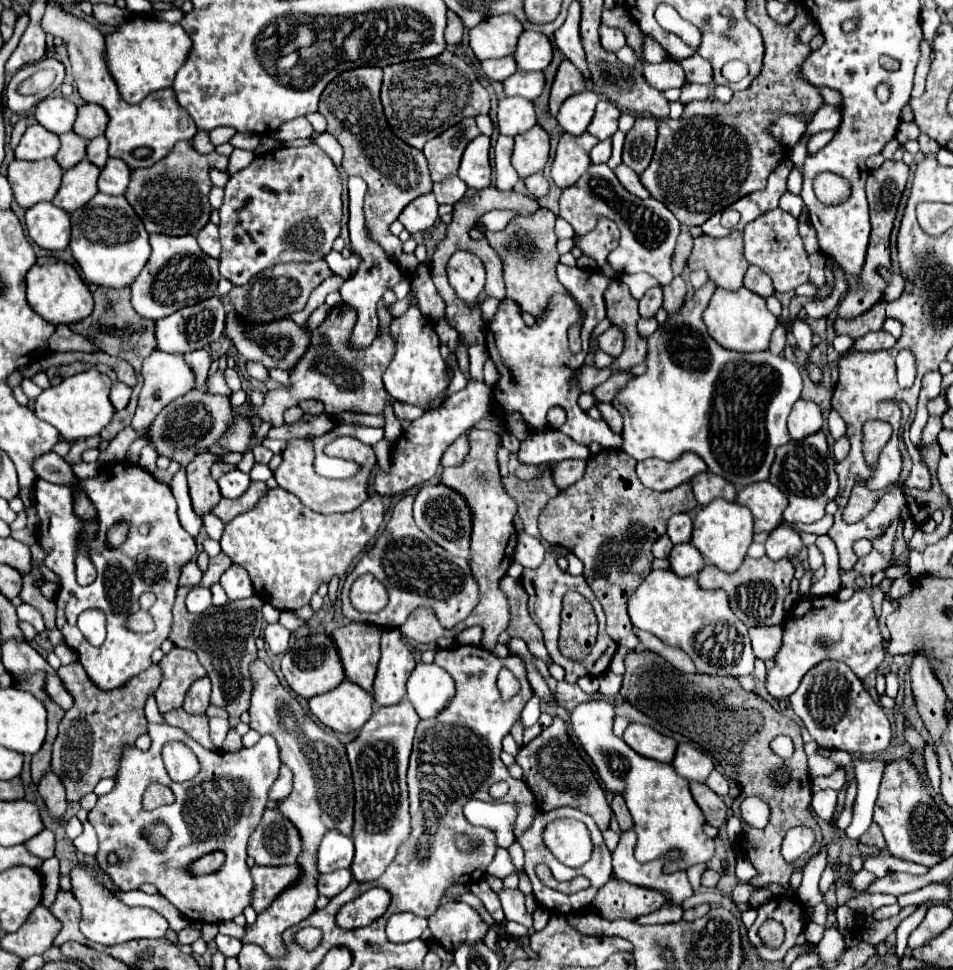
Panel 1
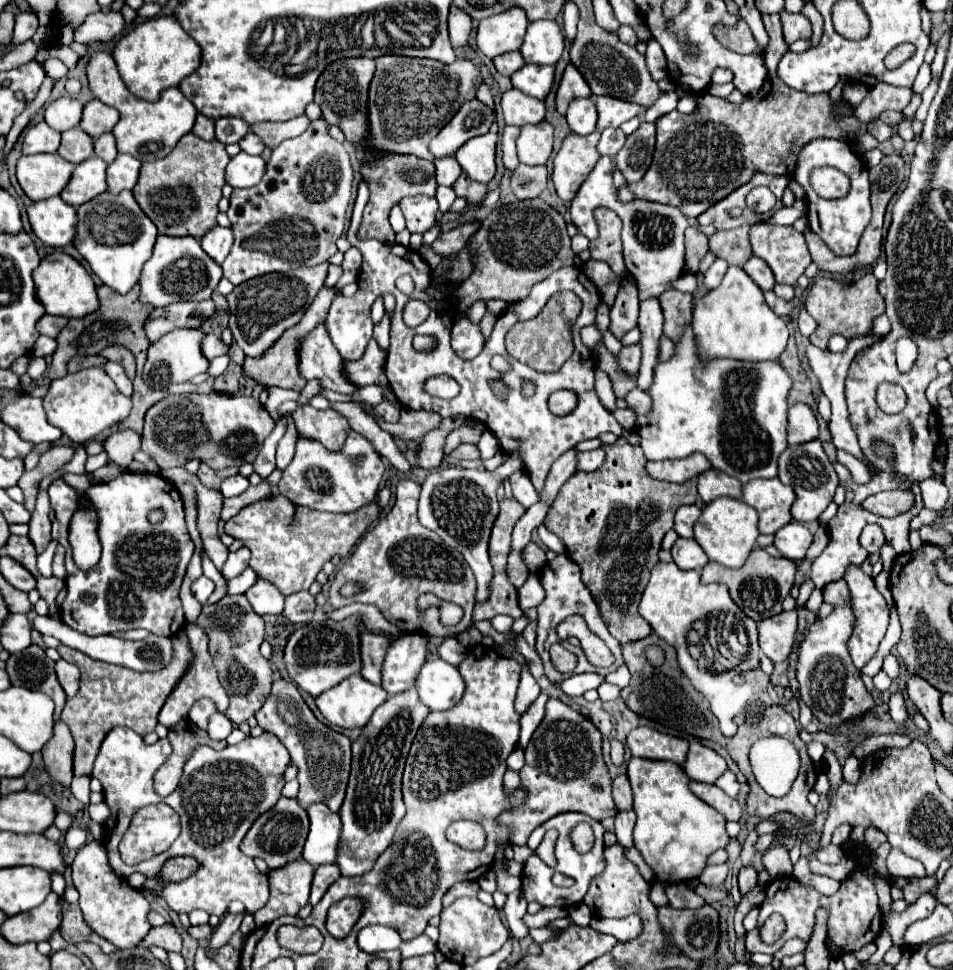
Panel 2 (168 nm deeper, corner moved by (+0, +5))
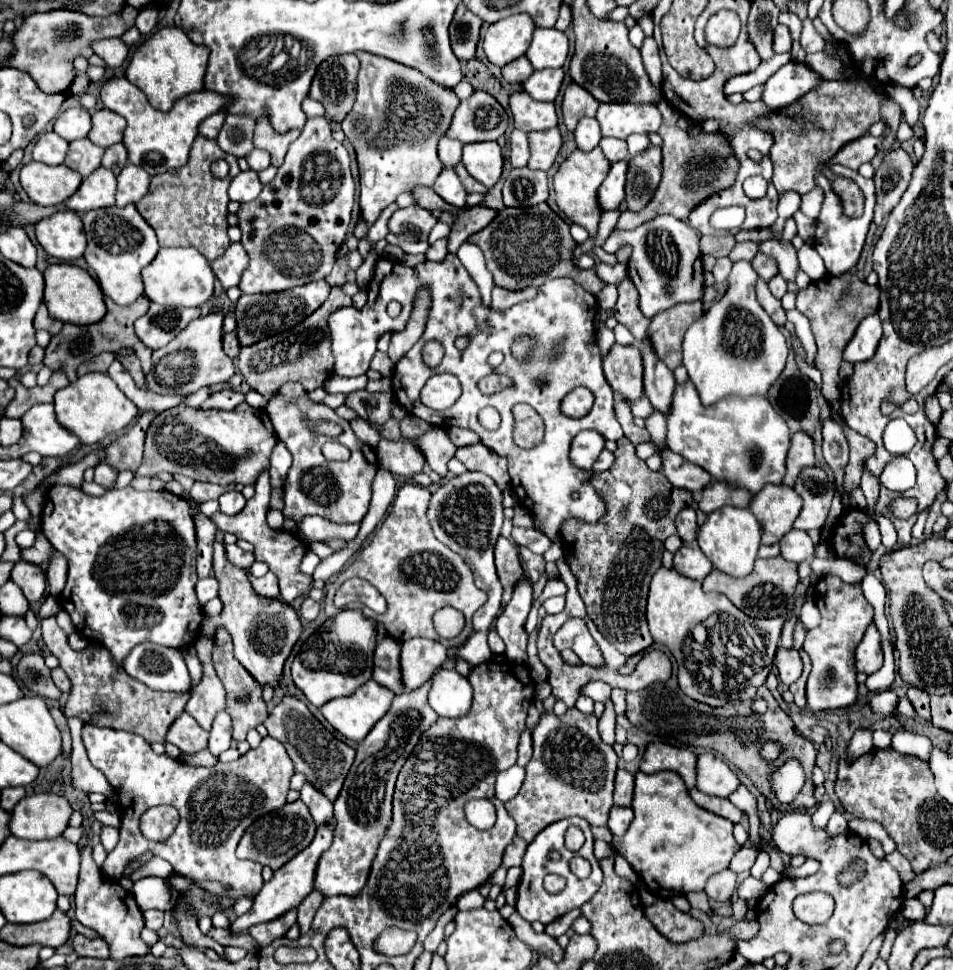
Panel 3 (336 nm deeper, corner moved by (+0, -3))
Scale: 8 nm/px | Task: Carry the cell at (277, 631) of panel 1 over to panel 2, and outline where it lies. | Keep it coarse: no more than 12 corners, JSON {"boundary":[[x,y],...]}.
{"boundary":[[258,579],[246,591],[256,613],[282,617],[284,595]]}

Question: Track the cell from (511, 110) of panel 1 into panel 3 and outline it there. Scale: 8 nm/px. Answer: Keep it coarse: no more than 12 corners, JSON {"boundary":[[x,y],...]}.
{"boundary":[[526,91],[510,95],[514,127],[526,133],[558,125],[556,105]]}

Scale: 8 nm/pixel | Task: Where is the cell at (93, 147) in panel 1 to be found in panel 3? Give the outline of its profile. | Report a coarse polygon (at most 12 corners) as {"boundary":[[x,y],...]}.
{"boundary":[[122,143],[106,149],[102,165],[118,173],[128,163]]}

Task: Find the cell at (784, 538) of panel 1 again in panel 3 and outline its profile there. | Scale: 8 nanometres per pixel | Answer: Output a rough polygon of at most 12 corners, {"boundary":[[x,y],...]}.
{"boundary":[[792,529],[780,541],[780,553],[800,563],[812,557],[814,543],[806,531]]}

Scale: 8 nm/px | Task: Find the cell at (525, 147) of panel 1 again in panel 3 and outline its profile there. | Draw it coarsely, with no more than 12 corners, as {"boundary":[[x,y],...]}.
{"boundary":[[532,131],[528,167],[548,171],[562,147],[560,131]]}

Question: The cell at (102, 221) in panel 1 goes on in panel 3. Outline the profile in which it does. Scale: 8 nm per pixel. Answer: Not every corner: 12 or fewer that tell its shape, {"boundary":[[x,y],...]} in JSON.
{"boundary":[[134,205],[88,211],[84,259],[118,305],[160,249]]}

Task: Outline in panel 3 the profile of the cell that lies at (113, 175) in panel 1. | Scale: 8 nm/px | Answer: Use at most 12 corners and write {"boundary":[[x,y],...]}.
{"boundary":[[136,165],[118,175],[116,205],[140,201],[150,175]]}

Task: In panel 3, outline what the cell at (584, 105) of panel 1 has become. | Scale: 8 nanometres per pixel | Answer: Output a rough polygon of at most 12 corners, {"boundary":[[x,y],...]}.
{"boundary":[[584,117],[574,131],[580,151],[602,139],[598,121]]}

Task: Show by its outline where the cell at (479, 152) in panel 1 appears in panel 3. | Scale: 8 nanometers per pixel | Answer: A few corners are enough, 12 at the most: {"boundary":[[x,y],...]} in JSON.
{"boundary":[[496,141],[464,145],[468,173],[488,189],[502,175]]}

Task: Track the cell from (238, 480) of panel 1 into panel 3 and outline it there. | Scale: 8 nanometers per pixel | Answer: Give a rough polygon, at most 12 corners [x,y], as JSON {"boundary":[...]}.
{"boundary":[[238,491],[218,497],[220,511],[236,515],[244,509],[246,499]]}

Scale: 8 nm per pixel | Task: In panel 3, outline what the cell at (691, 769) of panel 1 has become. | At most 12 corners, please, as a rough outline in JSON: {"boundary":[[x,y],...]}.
{"boundary":[[716,753],[698,757],[696,787],[730,797],[738,775]]}

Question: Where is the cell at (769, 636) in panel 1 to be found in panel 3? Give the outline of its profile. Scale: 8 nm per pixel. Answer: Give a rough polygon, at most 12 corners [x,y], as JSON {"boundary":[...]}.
{"boundary":[[778,647],[780,681],[792,685],[802,675],[798,651]]}

